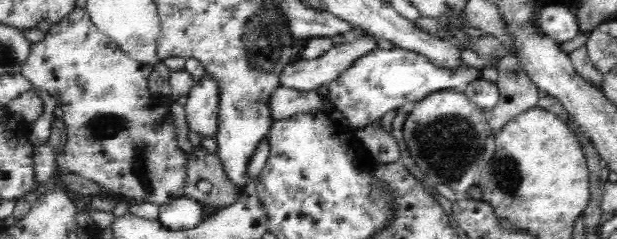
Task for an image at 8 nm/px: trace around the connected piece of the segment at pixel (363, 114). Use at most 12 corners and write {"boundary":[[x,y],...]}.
{"boundary":[[399,47],[357,58],[327,88],[352,128],[482,71]]}

